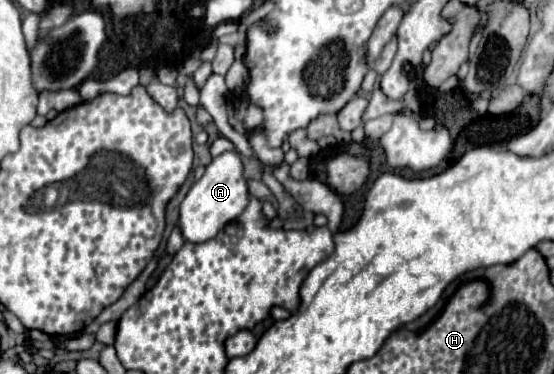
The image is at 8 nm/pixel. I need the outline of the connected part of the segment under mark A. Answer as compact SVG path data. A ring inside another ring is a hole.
M225 151L207 165L203 177L193 183L179 209L181 233L187 241L203 243L207 239L213 239L231 219L239 217L245 211L249 203L249 187L243 173L243 161L235 151Z

